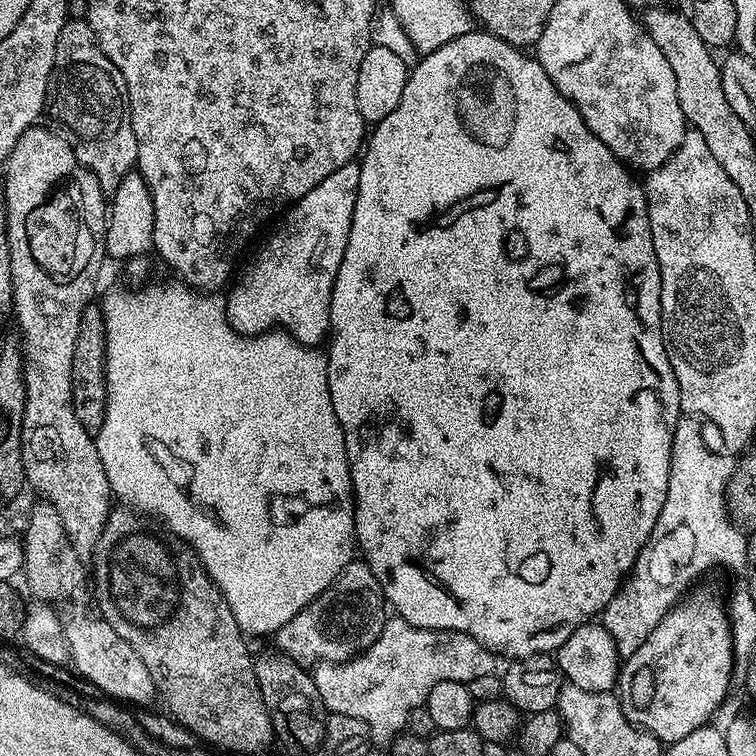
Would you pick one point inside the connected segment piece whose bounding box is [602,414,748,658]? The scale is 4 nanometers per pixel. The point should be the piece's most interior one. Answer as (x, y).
(694, 532)

